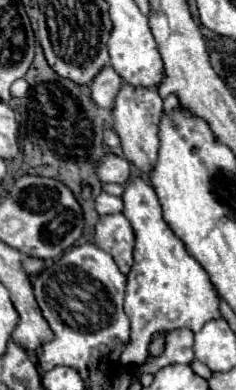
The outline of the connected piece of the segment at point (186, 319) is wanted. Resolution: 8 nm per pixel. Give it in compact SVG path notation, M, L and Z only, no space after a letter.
M132 178L124 186L122 202L124 202L122 214L132 224L136 244L134 244L134 264L132 270L128 272L124 300L124 310L132 322L132 334L130 344L122 352L120 362L132 364L136 360L136 354L140 354L140 360L144 360L146 346L154 332L174 328L190 328L192 332L198 332L206 320L220 318L220 310L218 296L208 274L196 262L196 258L188 254L182 240L164 222L156 192L150 186L150 182L146 182L144 178Z

